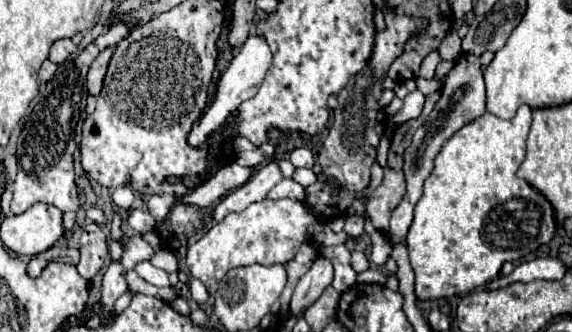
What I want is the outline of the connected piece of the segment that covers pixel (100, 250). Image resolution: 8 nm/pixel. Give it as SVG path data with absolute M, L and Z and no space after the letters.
M88 224L80 236L80 262L76 266L84 280L92 280L108 258L108 244L98 224Z

